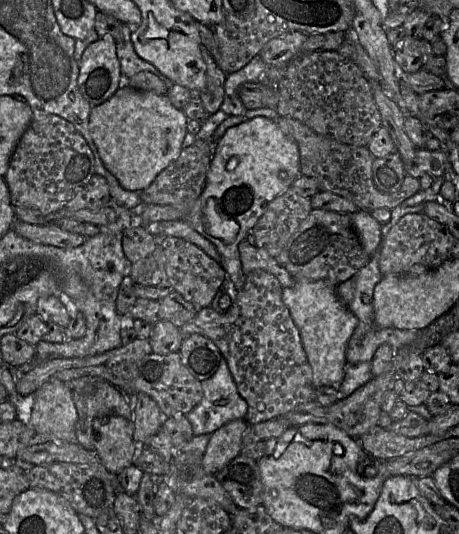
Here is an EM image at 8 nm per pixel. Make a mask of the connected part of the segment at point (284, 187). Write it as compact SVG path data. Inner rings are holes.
M255 117L228 128L214 144L205 187L200 198L187 215L183 215L172 206L142 205L141 210L138 210L136 223L148 227L163 221L185 220L217 248L221 256L220 265L229 279L234 282L238 291L243 287L246 277L240 261L239 243L245 240L248 233L252 233L252 229L264 213L267 205L292 187L300 175L300 155L297 144L281 130L276 120Z

